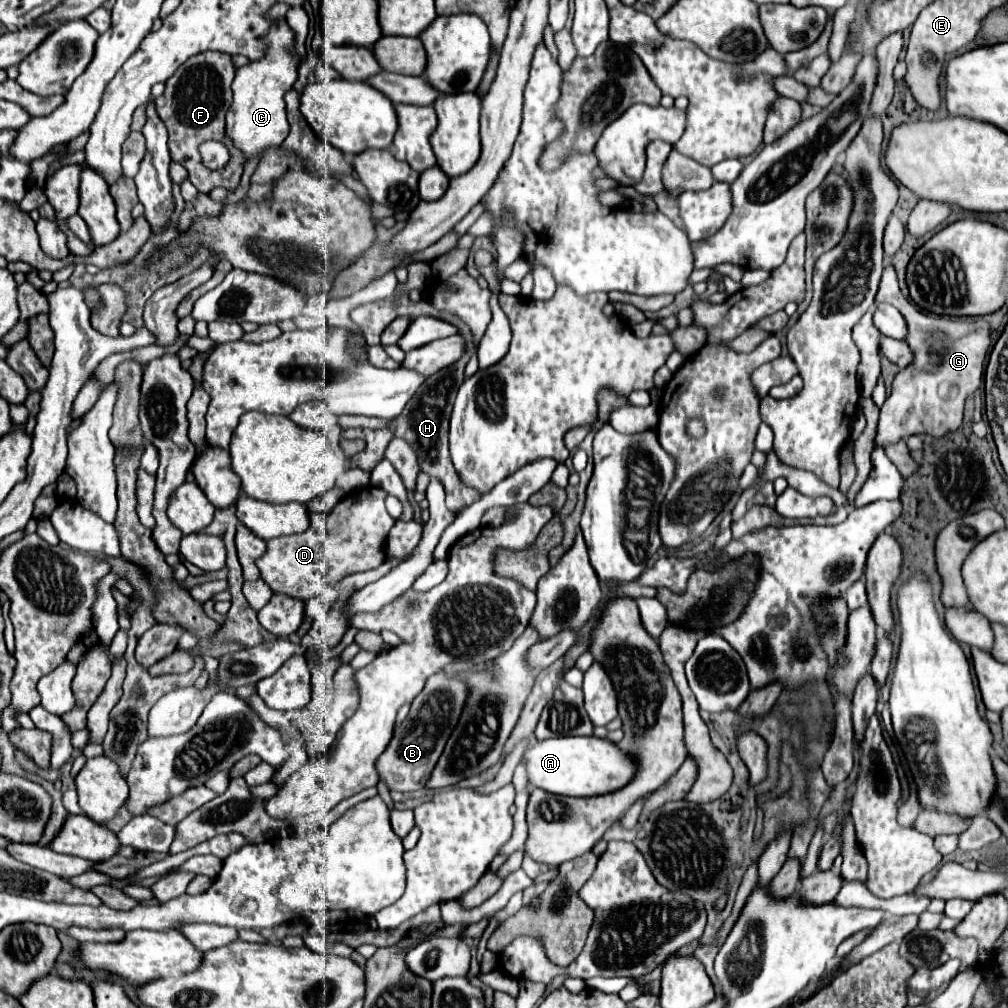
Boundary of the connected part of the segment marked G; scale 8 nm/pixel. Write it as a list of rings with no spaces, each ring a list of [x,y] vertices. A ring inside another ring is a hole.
[[[886,265],[880,281],[880,289],[874,305],[890,303],[894,305],[908,323],[908,345],[916,353],[914,365],[902,369],[892,383],[892,393],[880,408],[880,423],[876,445],[896,443],[908,435],[934,435],[942,437],[962,425],[964,401],[972,395],[984,375],[984,357],[990,347],[990,327],[986,321],[956,321],[950,317],[936,317],[922,313],[912,301],[908,301],[898,287],[894,267]]]

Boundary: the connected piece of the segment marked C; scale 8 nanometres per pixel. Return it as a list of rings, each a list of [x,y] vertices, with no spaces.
[[[272,21],[264,43],[268,51],[264,51],[258,61],[250,61],[236,71],[232,83],[234,101],[226,117],[226,133],[232,137],[234,145],[246,153],[246,157],[262,155],[264,147],[280,145],[286,139],[288,119],[284,93],[298,77],[298,55],[294,53],[296,33],[290,29],[290,25],[286,21]]]

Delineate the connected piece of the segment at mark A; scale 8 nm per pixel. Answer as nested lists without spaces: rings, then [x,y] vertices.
[[[554,737],[538,741],[534,747],[526,749],[524,753],[528,783],[532,787],[544,789],[554,795],[570,795],[570,797],[590,797],[600,793],[610,793],[610,789],[620,789],[620,785],[626,785],[632,779],[632,765],[628,765],[628,757],[616,749],[614,743],[608,743],[608,739],[598,737]]]

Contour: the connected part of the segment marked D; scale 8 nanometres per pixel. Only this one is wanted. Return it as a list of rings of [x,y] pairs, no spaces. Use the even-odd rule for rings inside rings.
[[[364,487],[364,489],[360,489],[360,491],[352,491],[352,493],[348,493],[348,495],[336,505],[336,509],[332,509],[332,513],[328,513],[328,515],[324,515],[324,513],[310,513],[312,523],[310,523],[310,529],[308,529],[308,531],[304,531],[304,533],[300,533],[300,535],[288,535],[288,537],[270,539],[270,541],[268,541],[268,551],[266,551],[266,555],[260,557],[260,561],[256,561],[256,563],[258,563],[258,569],[260,569],[260,573],[262,573],[262,579],[270,585],[270,589],[272,589],[274,593],[284,593],[284,595],[290,595],[290,597],[308,601],[310,597],[320,595],[326,587],[334,587],[334,585],[336,585],[342,577],[346,577],[346,575],[352,575],[352,573],[358,573],[358,571],[368,571],[368,569],[378,567],[378,565],[384,561],[384,557],[386,557],[386,537],[388,537],[388,531],[390,531],[392,525],[396,523],[396,521],[388,515],[388,511],[386,511],[386,507],[384,507],[386,497],[388,497],[388,493],[386,493],[384,489],[380,489],[380,487]]]

